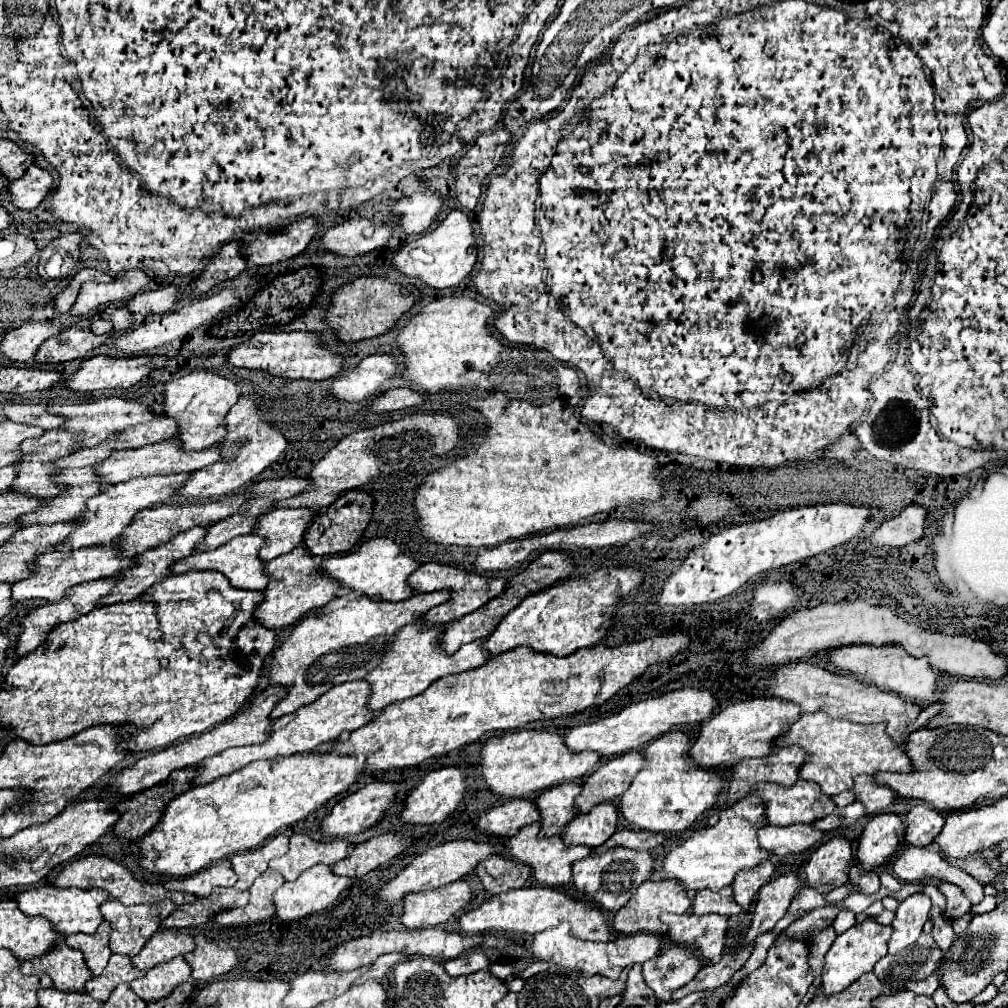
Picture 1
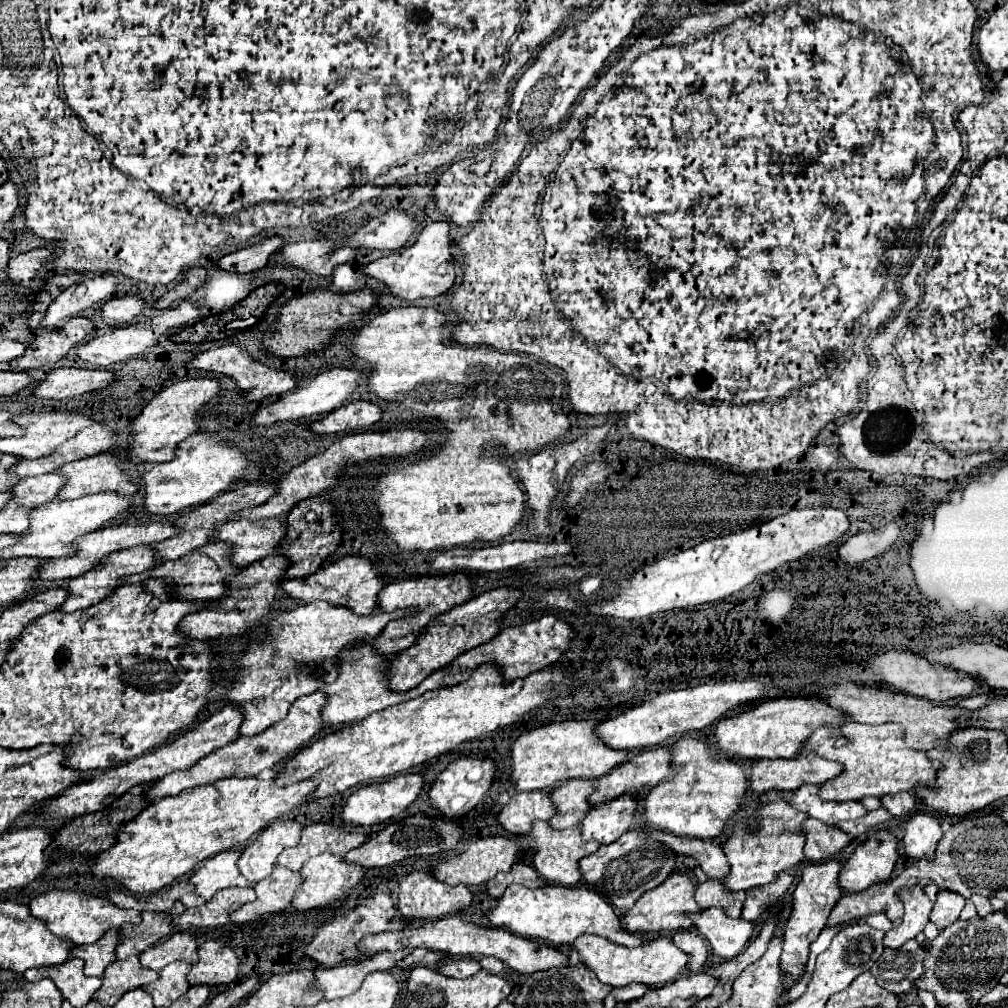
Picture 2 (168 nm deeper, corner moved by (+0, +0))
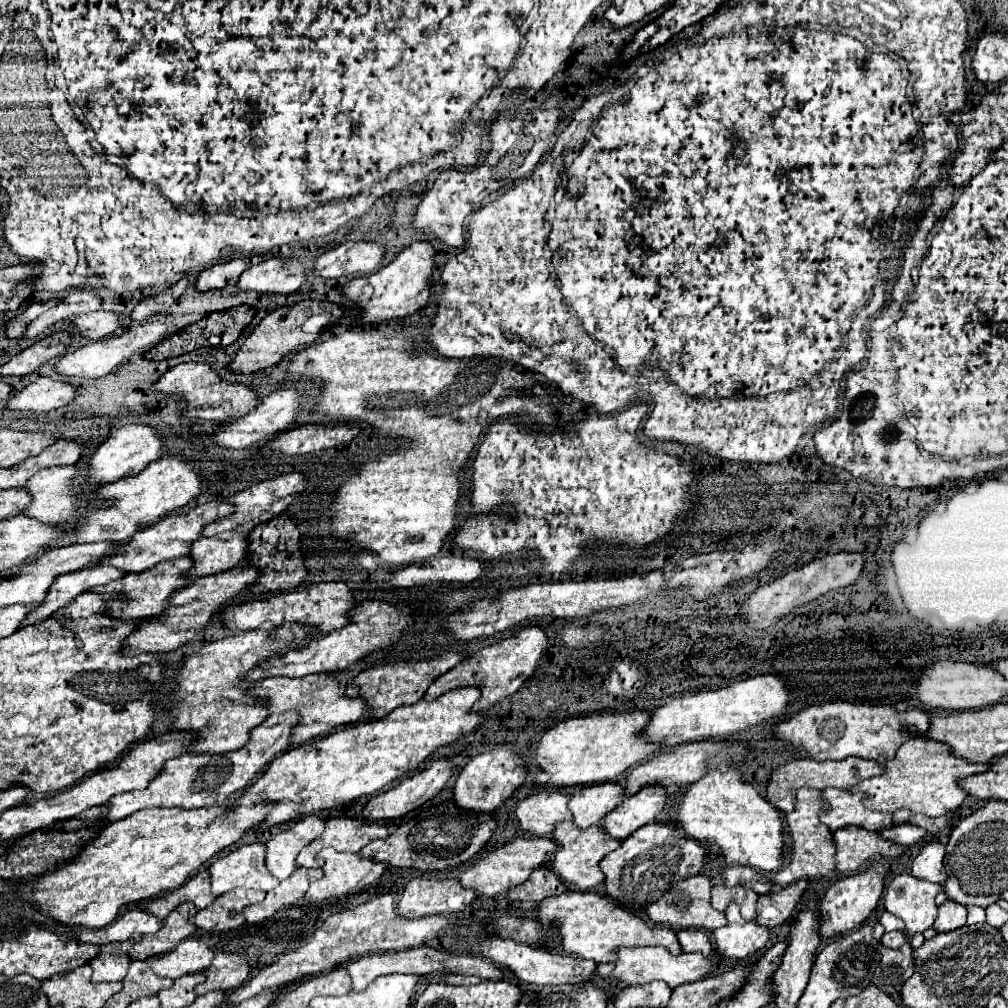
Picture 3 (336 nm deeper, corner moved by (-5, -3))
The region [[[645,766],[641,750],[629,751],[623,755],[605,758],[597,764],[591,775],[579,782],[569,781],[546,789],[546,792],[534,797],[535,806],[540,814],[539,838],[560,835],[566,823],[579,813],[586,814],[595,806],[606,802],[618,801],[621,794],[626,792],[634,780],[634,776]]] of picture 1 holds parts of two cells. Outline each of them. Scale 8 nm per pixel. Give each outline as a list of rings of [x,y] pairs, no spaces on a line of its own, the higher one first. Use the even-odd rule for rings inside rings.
[[[641,750],[601,760],[591,775],[580,782],[581,793],[576,797],[575,810],[586,814],[602,803],[618,801],[643,766]]]
[[[569,781],[546,789],[546,792],[534,797],[541,822],[539,838],[560,835],[566,823],[579,814],[575,810],[575,800],[579,793],[581,793],[581,784]]]

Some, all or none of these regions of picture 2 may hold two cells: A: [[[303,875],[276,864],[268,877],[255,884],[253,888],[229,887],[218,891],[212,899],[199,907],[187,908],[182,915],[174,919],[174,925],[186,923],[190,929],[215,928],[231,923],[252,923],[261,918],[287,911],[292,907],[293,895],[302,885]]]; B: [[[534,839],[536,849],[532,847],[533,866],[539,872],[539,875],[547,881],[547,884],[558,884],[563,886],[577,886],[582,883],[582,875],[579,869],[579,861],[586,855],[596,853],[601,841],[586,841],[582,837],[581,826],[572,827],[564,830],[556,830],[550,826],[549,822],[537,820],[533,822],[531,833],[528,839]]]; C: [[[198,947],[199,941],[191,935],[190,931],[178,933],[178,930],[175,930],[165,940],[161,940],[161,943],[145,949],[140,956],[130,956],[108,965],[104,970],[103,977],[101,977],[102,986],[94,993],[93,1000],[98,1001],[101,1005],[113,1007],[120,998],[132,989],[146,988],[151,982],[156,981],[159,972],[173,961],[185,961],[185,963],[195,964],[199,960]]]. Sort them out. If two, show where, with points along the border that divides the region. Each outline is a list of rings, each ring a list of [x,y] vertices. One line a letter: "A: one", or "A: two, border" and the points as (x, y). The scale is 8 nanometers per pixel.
A: two, border (253, 887), (256, 896), (254, 899), (237, 908), (228, 917), (229, 921)
B: one
C: two, border (139, 956), (139, 962), (145, 968), (158, 972)

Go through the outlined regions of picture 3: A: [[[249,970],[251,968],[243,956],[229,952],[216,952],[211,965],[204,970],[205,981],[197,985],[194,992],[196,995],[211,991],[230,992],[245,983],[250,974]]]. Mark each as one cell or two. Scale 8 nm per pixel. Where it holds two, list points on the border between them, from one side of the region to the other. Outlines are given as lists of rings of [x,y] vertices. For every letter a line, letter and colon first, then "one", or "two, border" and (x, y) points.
A: one

